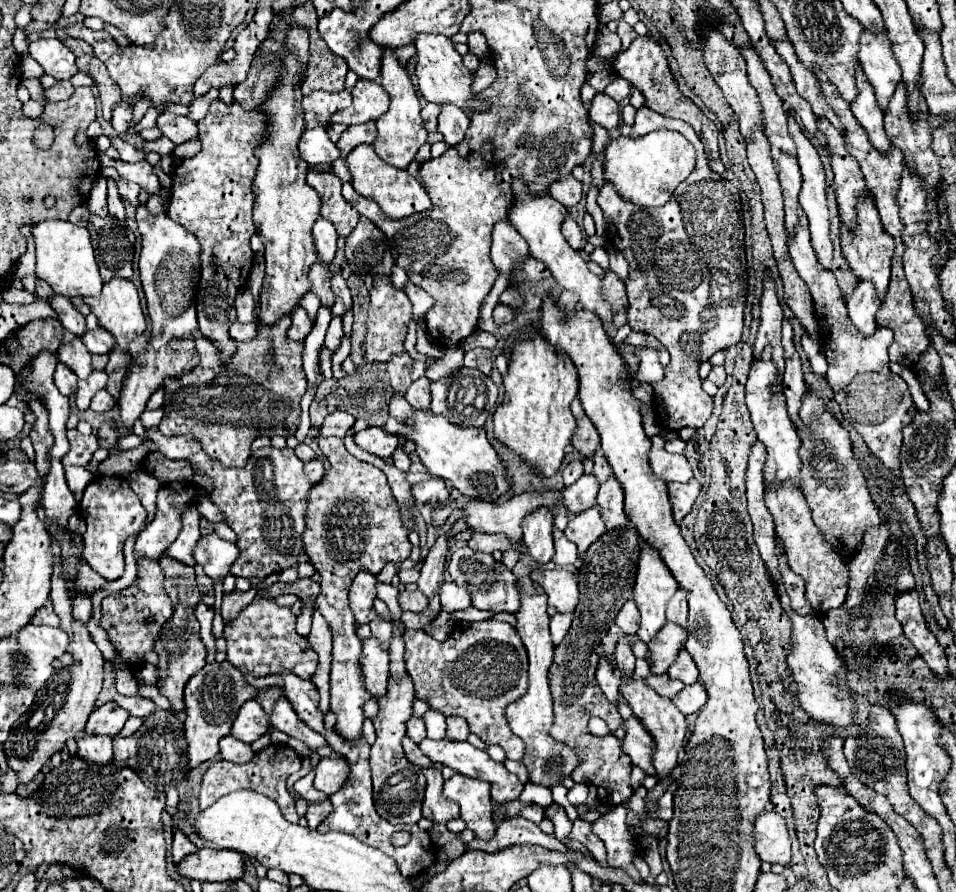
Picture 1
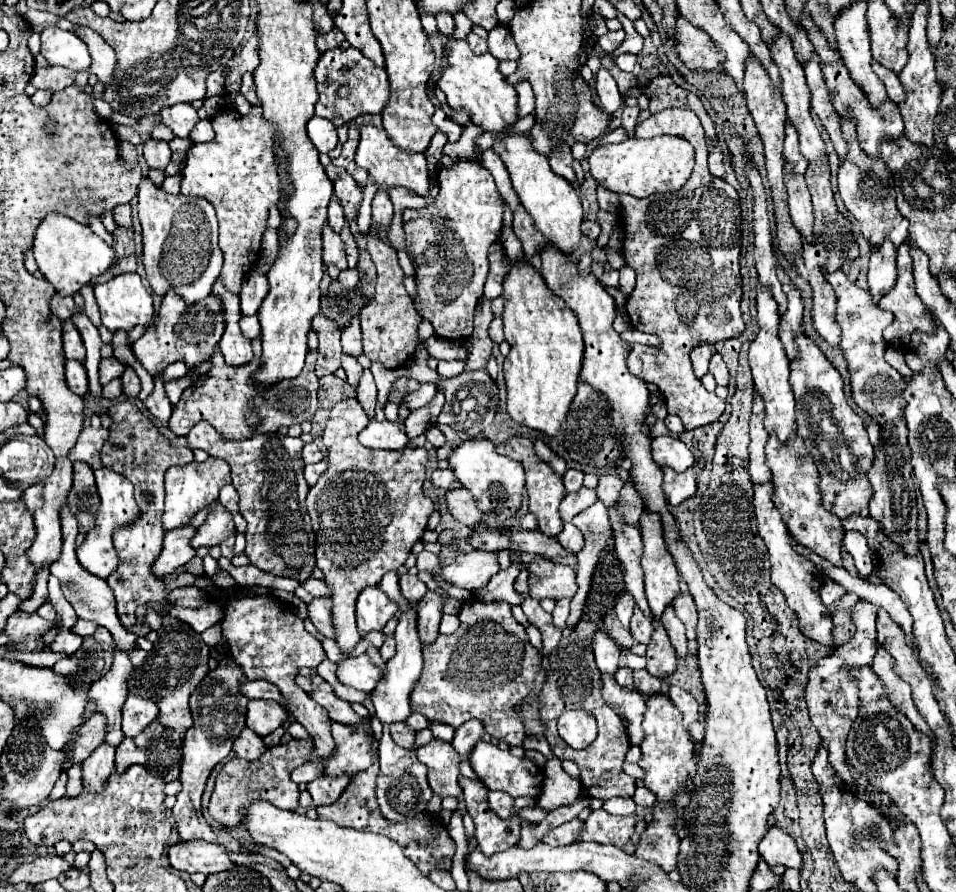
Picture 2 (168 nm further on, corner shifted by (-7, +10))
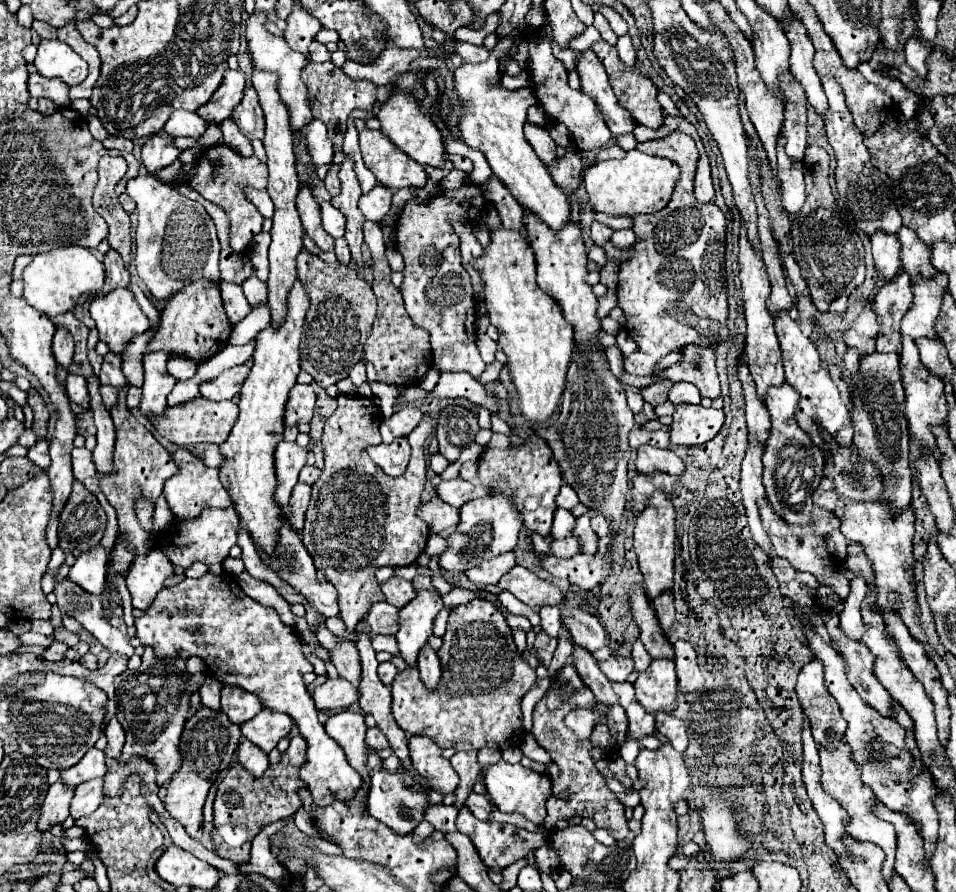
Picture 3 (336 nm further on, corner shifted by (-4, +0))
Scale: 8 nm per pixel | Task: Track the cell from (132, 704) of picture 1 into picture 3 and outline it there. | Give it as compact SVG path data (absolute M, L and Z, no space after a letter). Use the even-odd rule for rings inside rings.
M113 718L107 728L105 728L105 734L107 734L107 748L105 748L105 754L109 758L119 758L121 756L121 748L125 744L125 730L121 726L121 722L117 718Z

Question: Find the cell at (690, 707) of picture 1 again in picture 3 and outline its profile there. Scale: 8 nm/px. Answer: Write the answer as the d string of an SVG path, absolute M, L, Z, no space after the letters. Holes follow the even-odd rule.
M659 710L655 714L655 720L657 720L657 730L659 734L663 734L665 738L669 738L671 746L679 752L685 752L687 744L689 744L689 736L687 736L687 728L685 728L685 722L681 718L677 718L675 714L671 712L663 712Z

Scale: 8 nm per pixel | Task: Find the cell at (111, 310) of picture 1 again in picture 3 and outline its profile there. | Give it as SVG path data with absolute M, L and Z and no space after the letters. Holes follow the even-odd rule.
M115 288L105 296L95 296L89 310L97 322L99 340L115 354L121 354L133 336L149 330L149 320L129 288Z

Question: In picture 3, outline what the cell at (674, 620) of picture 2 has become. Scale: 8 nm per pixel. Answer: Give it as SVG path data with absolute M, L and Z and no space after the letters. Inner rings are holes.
M663 592L661 596L657 596L653 600L653 608L657 614L657 620L665 632L665 636L669 638L669 632L675 624L675 608L673 608L673 594L671 592Z

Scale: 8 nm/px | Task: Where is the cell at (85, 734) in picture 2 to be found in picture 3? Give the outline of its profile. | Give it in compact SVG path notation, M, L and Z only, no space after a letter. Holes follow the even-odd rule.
M57 780L49 786L47 796L41 806L39 830L49 830L53 824L61 824L69 816L69 804L75 788L67 788L63 780Z

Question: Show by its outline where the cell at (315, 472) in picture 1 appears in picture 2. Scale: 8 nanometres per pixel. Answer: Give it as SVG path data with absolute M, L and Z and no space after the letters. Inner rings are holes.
M326 460L316 462L316 464L308 464L308 466L304 468L304 478L306 478L308 486L314 486L316 480L318 480L318 476L320 476L326 468L328 468L328 462L326 462Z

